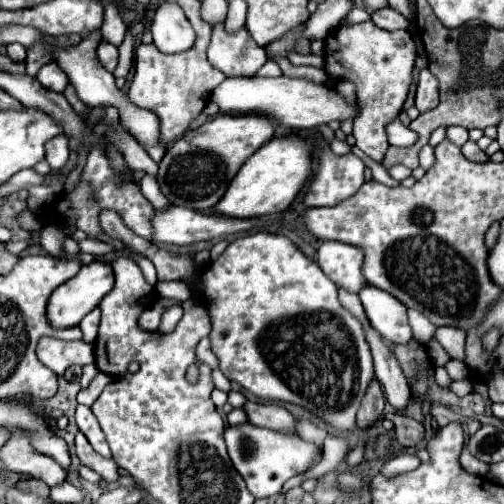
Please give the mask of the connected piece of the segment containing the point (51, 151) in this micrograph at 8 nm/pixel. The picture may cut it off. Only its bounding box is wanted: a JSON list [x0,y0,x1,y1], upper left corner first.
[45,134,67,172]

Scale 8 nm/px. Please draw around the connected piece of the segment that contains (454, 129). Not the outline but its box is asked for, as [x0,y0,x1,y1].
[447,126,469,146]

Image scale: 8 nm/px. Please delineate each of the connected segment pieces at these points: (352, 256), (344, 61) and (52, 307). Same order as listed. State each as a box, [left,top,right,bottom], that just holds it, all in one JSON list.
[[317,242,367,292],[323,20,415,162],[47,262,113,330]]

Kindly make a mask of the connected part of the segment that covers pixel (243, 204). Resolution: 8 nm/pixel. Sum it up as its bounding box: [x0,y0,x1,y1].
[217,136,311,218]

